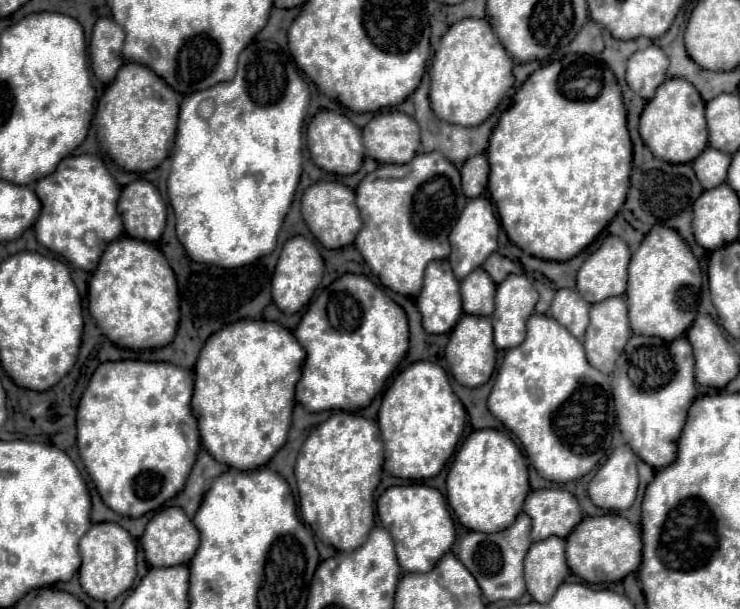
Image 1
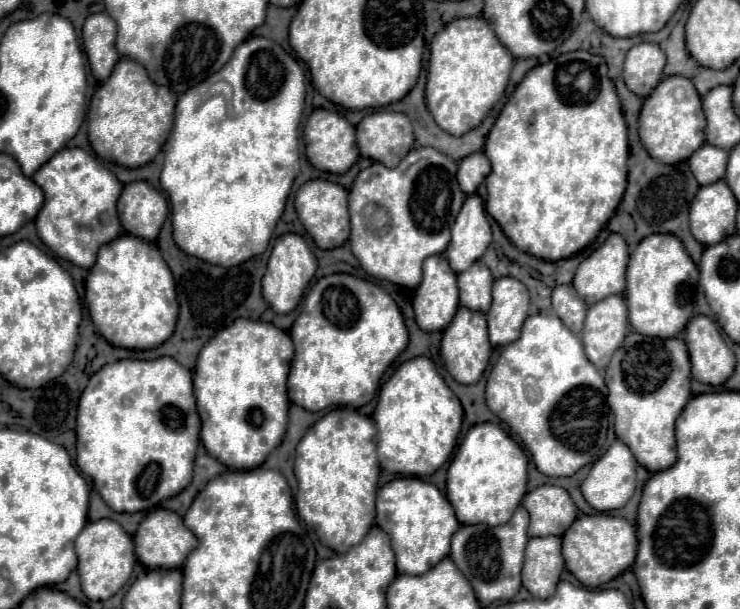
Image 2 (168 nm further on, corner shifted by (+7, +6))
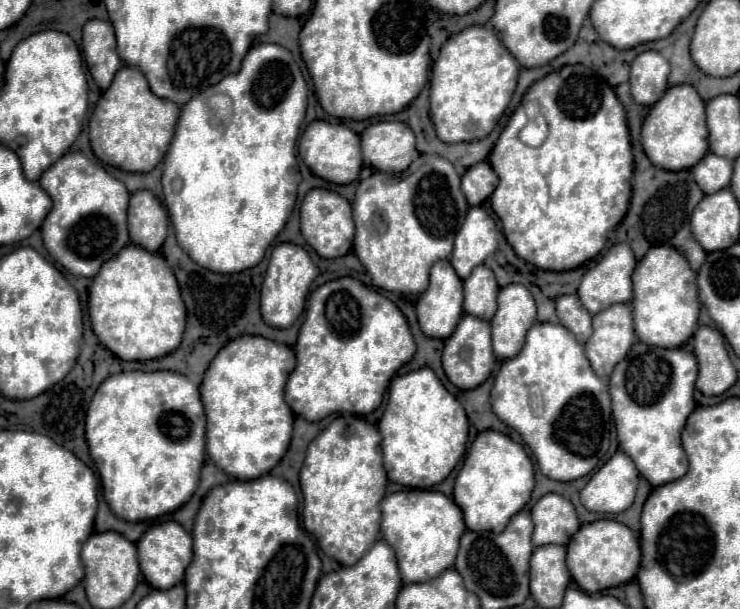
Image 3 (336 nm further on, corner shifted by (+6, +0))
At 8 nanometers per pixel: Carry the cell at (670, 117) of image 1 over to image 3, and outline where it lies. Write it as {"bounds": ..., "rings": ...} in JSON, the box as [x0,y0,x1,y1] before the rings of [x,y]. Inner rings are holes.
{"bounds":[642,85,708,171],"rings":[[[692,85],[668,87],[666,95],[654,103],[642,123],[642,147],[650,161],[666,171],[690,169],[694,163],[698,163],[698,159],[702,159],[702,155],[708,153],[704,101]]]}

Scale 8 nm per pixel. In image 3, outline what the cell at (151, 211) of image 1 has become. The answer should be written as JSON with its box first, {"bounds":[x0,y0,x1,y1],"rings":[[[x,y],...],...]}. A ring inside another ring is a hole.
{"bounds":[128,191,168,251],"rings":[[[136,191],[128,205],[128,231],[134,245],[158,251],[168,233],[168,213],[150,191]]]}

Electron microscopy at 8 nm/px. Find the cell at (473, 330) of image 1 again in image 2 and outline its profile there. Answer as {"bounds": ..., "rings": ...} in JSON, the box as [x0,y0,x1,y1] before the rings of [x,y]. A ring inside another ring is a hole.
{"bounds":[441,307,491,385],"rings":[[[461,307],[457,311],[457,317],[451,321],[449,329],[443,331],[441,357],[445,361],[445,369],[457,383],[465,383],[465,385],[477,383],[489,363],[489,357],[491,357],[491,343],[489,343],[489,335],[487,335],[485,315],[479,311]]]}

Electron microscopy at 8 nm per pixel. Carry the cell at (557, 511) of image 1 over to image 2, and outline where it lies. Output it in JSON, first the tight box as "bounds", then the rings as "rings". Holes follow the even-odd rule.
{"bounds":[523,485,577,537],"rings":[[[541,485],[529,491],[523,499],[523,507],[531,515],[529,537],[561,537],[577,517],[577,507],[569,493],[555,485]]]}

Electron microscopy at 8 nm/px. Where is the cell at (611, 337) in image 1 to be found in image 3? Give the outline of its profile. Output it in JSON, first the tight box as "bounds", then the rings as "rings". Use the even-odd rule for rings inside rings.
{"bounds":[586,303,636,379],"rings":[[[614,303],[594,315],[594,331],[586,341],[586,357],[594,373],[606,379],[636,341],[630,303]]]}

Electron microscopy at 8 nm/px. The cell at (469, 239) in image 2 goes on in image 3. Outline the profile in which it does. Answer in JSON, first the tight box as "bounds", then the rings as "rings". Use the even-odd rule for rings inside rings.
{"bounds":[450,207,498,279],"rings":[[[470,207],[456,235],[450,263],[460,279],[466,279],[474,267],[482,265],[498,247],[496,221],[482,209]]]}

